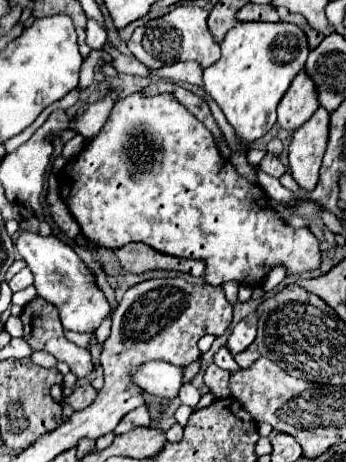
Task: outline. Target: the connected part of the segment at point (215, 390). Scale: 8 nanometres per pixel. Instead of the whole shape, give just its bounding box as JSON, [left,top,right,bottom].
[203,363,231,397]

